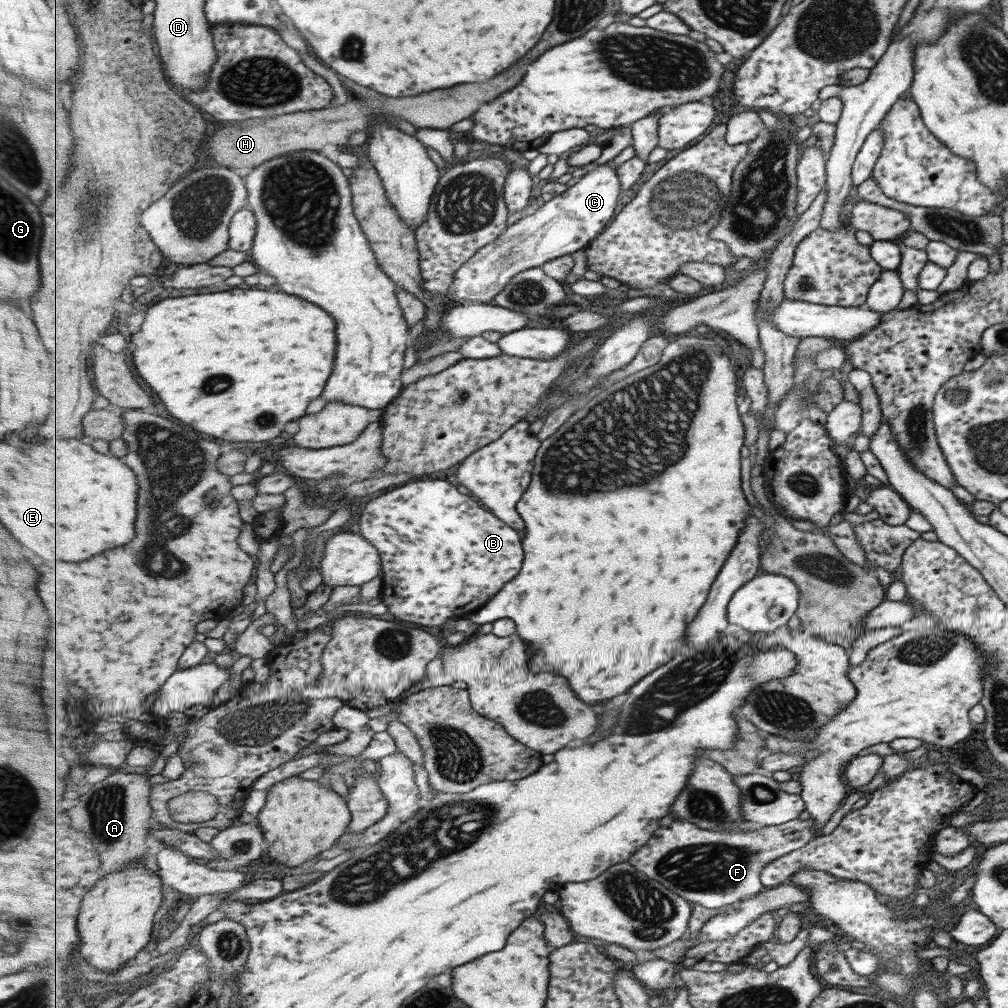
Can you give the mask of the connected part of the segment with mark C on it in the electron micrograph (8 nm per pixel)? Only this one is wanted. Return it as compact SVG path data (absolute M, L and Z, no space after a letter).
M611 164L590 166L589 172L583 175L575 185L569 187L564 193L553 197L537 209L523 215L521 219L507 227L507 230L495 242L484 246L473 258L456 272L453 282L453 304L464 305L465 302L489 304L496 301L496 297L503 292L517 274L533 268L542 268L554 258L573 254L577 250L585 250L605 229L617 214L619 198L623 198L621 179L618 167Z

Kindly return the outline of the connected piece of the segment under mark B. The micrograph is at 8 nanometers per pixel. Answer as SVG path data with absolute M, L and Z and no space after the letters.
M423 480L423 482L403 484L397 490L392 490L372 499L362 510L358 526L360 527L360 534L363 534L369 540L369 543L380 550L384 565L382 578L385 584L381 600L389 608L389 614L392 614L397 620L404 621L405 624L436 626L441 629L445 622L449 622L451 619L455 620L455 616L459 616L459 612L465 612L465 610L471 610L471 608L475 612L477 608L483 608L509 580L513 580L519 574L519 570L523 566L523 558L525 558L523 544L521 544L521 534L515 528L505 524L503 520L499 520L497 515L493 514L493 511L487 512L487 508L483 508L483 504L479 504L479 500L475 500L475 496L471 498L471 496L461 494L457 490L457 486L453 486L447 480Z

